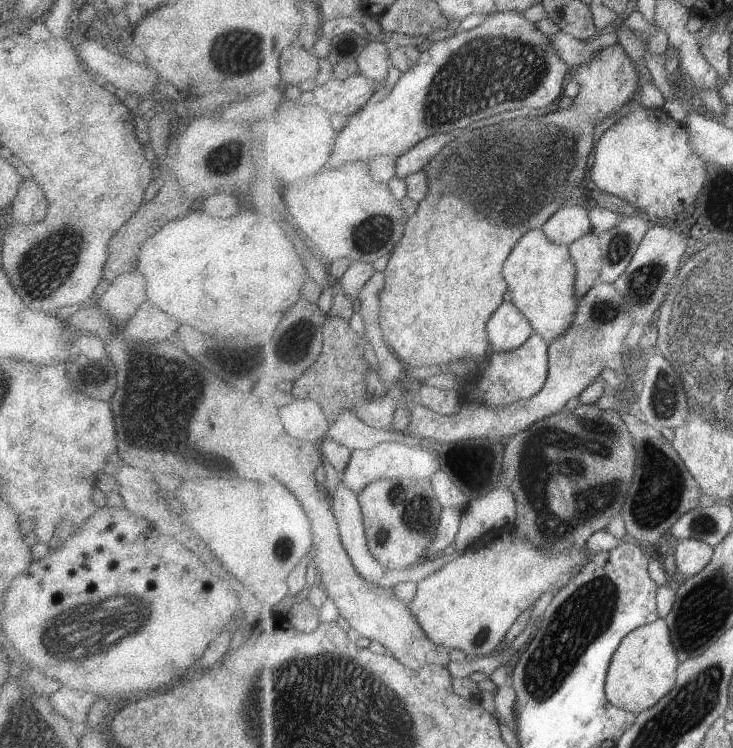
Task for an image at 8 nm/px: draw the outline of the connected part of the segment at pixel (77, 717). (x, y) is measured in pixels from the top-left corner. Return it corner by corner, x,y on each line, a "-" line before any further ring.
62,685
47,698
51,708
63,718
70,720
77,728
84,724
91,704
97,699
93,692
75,692

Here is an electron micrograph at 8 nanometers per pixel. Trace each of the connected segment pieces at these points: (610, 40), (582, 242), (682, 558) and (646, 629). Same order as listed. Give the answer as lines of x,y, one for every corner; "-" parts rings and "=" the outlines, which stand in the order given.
559,31
550,37
553,50
571,67
581,66
593,60
593,56
602,48
617,42
615,32
597,34
591,39
579,40
566,32
=
595,231
570,244
571,254
578,269
575,276
575,297
578,301
600,281
603,270
601,238
=
689,538
678,543
671,549
676,568
685,576
695,576
701,572
715,554
715,548
699,538
=
659,617
655,622
636,628
628,634
615,660
610,664
606,678
607,698
617,708
633,712
636,715
653,708
678,683
679,652
675,648
667,620

